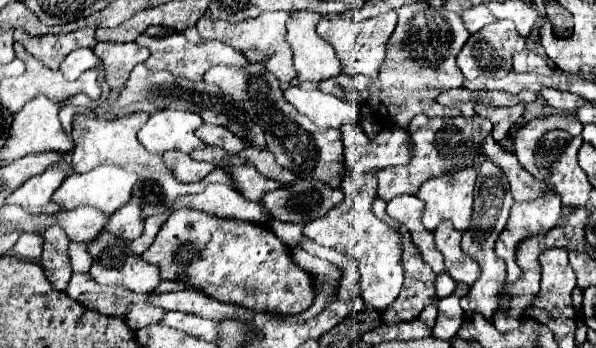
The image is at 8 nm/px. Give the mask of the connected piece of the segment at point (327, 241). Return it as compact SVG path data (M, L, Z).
M360 123L342 125L342 143L346 172L342 177L344 199L330 209L322 219L304 225L304 237L324 245L334 247L340 253L346 253L360 269L360 289L368 307L386 309L400 293L404 271L402 271L402 247L400 247L400 231L388 227L380 219L376 219L370 211L370 205L376 197L376 177L368 171L404 165L410 159L412 143L406 135L404 127L388 127L376 135L376 139L368 139Z

